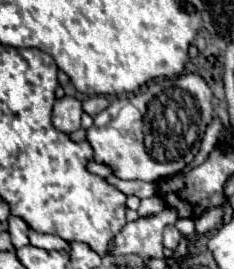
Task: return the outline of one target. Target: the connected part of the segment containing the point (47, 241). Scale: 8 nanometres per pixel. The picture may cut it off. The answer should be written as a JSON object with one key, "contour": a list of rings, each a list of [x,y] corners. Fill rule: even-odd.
{"contour":[[[30,230],[28,238],[30,238],[32,246],[44,248],[44,250],[64,250],[64,252],[70,252],[70,244],[66,240],[62,240],[60,236],[54,236],[54,234],[38,234],[38,232]]]}

